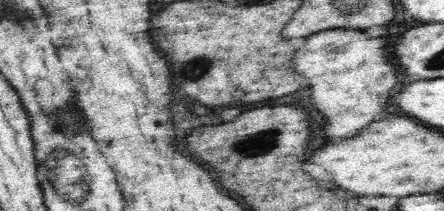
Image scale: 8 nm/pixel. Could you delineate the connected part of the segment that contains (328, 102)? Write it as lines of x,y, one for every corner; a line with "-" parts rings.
327,29
305,37
305,43
295,51
289,61
291,69
307,81
311,91
311,107
319,115
319,135
323,139
343,139
357,133
361,127
375,119
383,119
389,97
397,91
399,83
395,69
389,63
387,41
367,39
359,31

